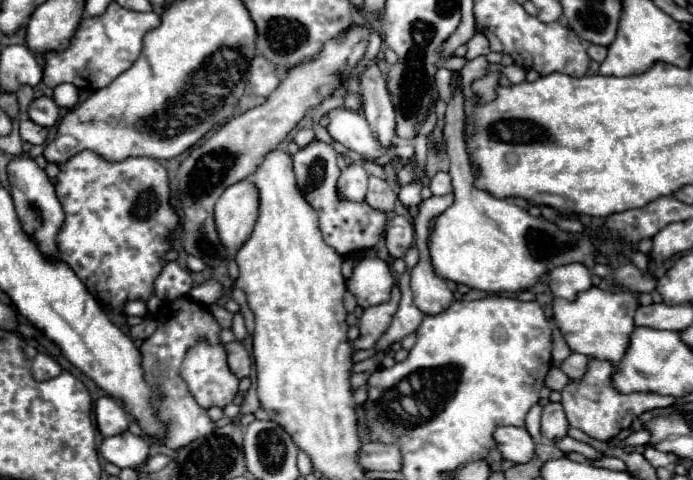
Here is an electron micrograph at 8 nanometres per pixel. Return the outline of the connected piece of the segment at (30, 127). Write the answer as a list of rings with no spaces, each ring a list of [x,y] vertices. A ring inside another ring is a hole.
[[[20,120],[20,136],[30,144],[44,144],[48,136],[48,128],[34,124],[32,120]]]

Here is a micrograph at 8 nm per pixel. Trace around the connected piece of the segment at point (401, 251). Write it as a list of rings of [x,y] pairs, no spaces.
[[[394,216],[386,228],[386,246],[392,258],[404,258],[406,250],[412,246],[414,226],[404,216]]]

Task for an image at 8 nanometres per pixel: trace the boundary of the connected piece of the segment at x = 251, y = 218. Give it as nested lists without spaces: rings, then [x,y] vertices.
[[[242,180],[224,190],[216,202],[216,230],[222,246],[228,252],[228,274],[238,278],[238,264],[234,260],[240,246],[250,238],[258,218],[258,190],[252,182]]]

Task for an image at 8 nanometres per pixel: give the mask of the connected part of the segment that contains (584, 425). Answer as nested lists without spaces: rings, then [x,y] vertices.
[[[590,360],[586,376],[580,384],[568,384],[562,390],[562,406],[566,412],[566,418],[570,426],[580,428],[594,440],[608,442],[610,438],[618,436],[622,430],[626,430],[634,418],[638,418],[646,410],[654,410],[656,406],[672,406],[676,402],[674,396],[660,396],[660,394],[620,394],[614,388],[610,388],[610,374],[612,374],[612,362],[602,360]]]

